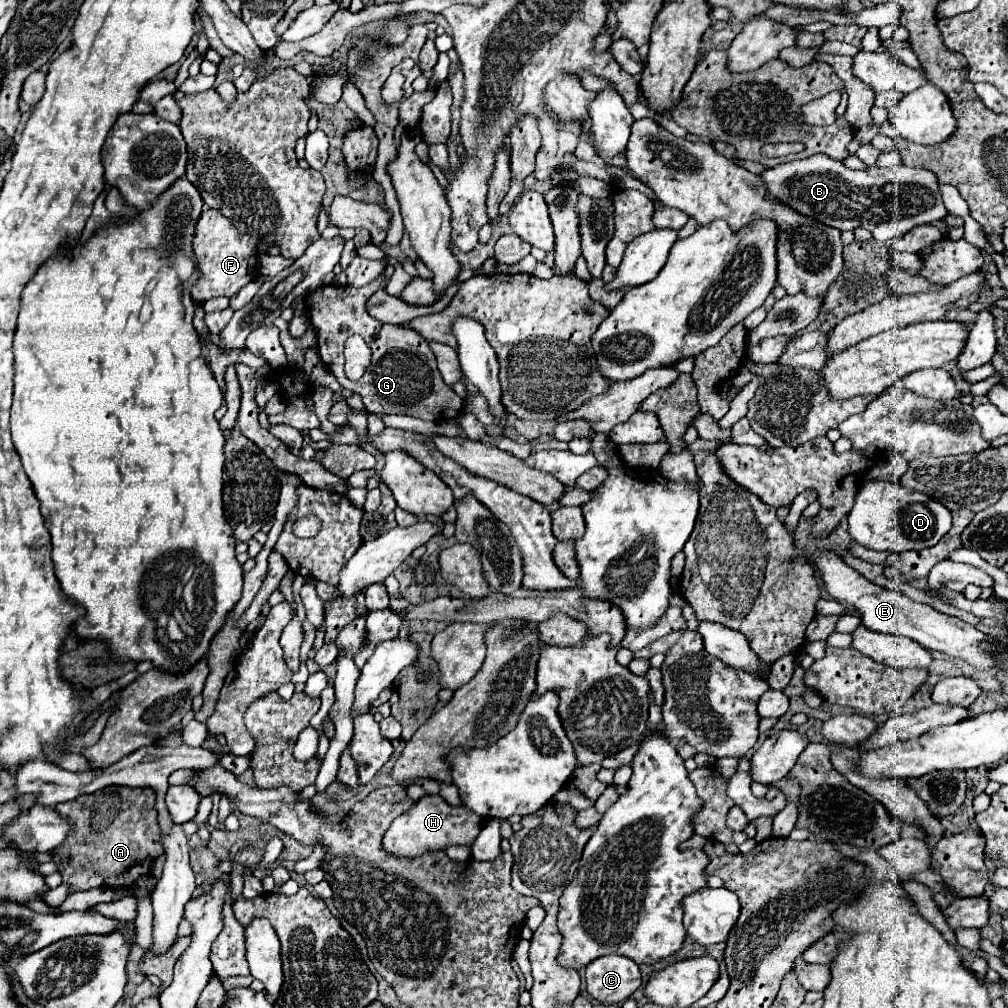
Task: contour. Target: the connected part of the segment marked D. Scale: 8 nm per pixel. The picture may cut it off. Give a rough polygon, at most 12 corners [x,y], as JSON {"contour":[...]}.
{"contour":[[867,480],[847,520],[869,550],[931,548],[951,530],[941,502]]}

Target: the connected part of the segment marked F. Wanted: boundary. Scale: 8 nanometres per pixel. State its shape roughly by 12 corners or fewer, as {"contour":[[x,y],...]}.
{"contour":[[219,210],[195,232],[195,302],[231,298],[259,276],[257,240]]}

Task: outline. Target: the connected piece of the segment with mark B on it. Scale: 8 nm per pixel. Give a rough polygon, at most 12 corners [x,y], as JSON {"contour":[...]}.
{"contour":[[767,168],[769,196],[891,242],[947,216],[927,168]]}

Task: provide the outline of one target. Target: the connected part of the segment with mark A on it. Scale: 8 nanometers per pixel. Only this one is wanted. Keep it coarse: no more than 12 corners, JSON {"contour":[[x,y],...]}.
{"contour":[[151,788],[57,804],[71,892],[131,886],[163,854]]}

